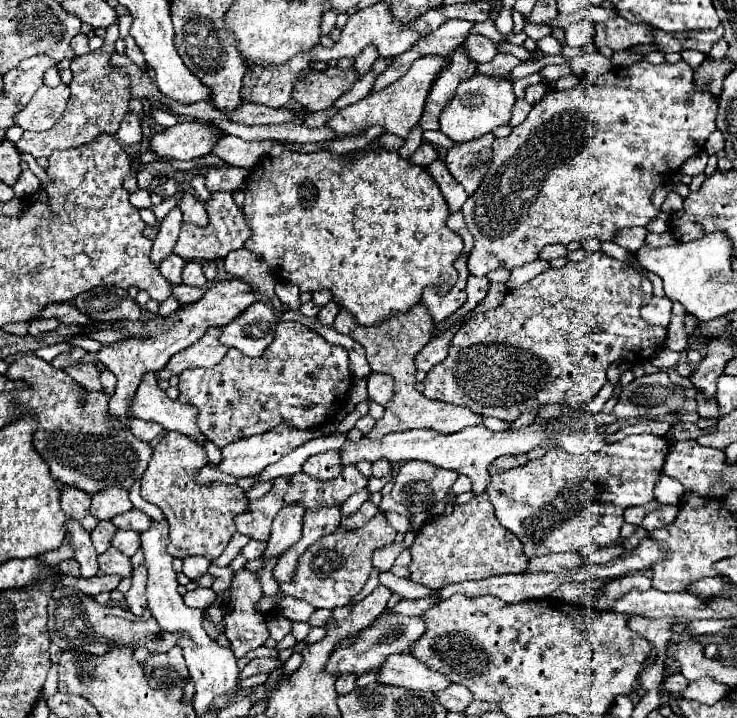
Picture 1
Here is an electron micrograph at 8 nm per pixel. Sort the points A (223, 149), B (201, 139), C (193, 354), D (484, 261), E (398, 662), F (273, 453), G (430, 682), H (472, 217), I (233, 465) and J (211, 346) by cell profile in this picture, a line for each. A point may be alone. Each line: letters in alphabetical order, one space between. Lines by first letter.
A
B
C J
D H
E G
F I

